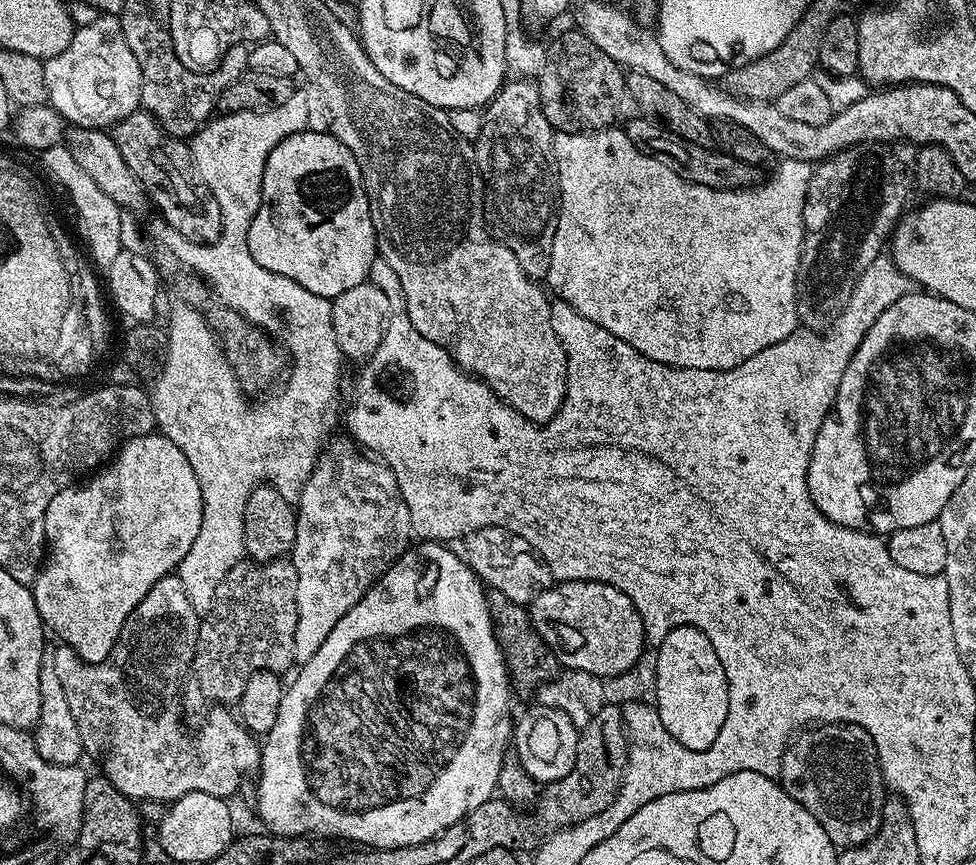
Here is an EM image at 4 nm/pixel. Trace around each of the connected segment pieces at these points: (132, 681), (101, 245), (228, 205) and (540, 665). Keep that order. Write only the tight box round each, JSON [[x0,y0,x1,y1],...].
[[50,574,260,802],[40,144,122,268],[190,90,328,318],[488,591,558,697]]

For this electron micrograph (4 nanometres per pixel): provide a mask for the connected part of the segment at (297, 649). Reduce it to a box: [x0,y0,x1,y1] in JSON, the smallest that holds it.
[290,439,414,666]

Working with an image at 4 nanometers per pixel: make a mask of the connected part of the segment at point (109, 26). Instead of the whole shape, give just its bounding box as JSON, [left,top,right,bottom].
[44,14,142,130]

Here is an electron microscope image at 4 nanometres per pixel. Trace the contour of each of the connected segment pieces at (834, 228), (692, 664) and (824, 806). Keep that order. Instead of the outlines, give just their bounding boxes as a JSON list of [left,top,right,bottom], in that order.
[[796,142,917,330],[654,624,728,752],[778,722,886,849]]

